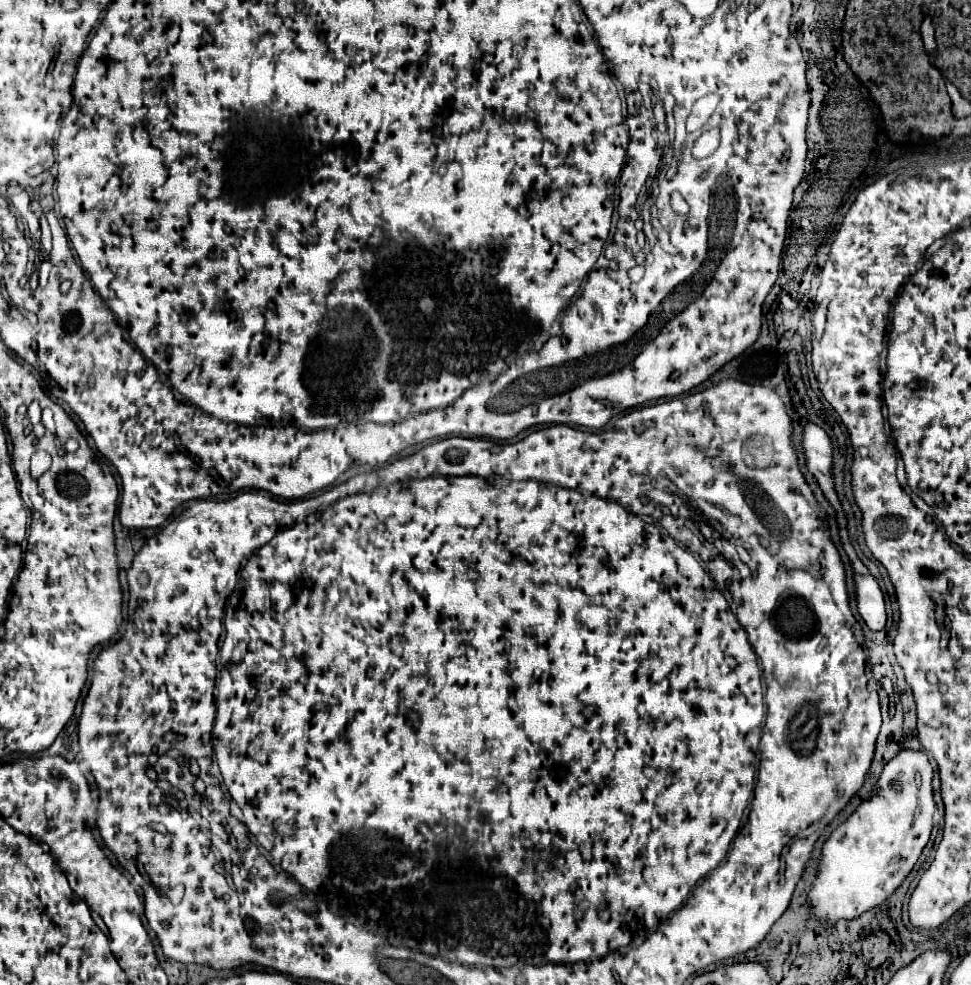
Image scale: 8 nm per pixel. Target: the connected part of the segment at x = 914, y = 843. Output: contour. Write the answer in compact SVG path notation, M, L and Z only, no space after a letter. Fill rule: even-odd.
M901 751L897 757L893 757L881 773L881 793L871 797L871 801L863 801L823 843L821 847L821 859L817 875L811 883L811 889L807 893L807 903L815 911L811 917L819 923L837 923L841 919L851 921L861 917L863 913L883 905L895 889L905 881L905 877L915 867L921 851L925 849L931 829L933 829L933 813L935 813L935 801L933 801L933 787L931 787L933 771L929 765L929 759L921 751Z

